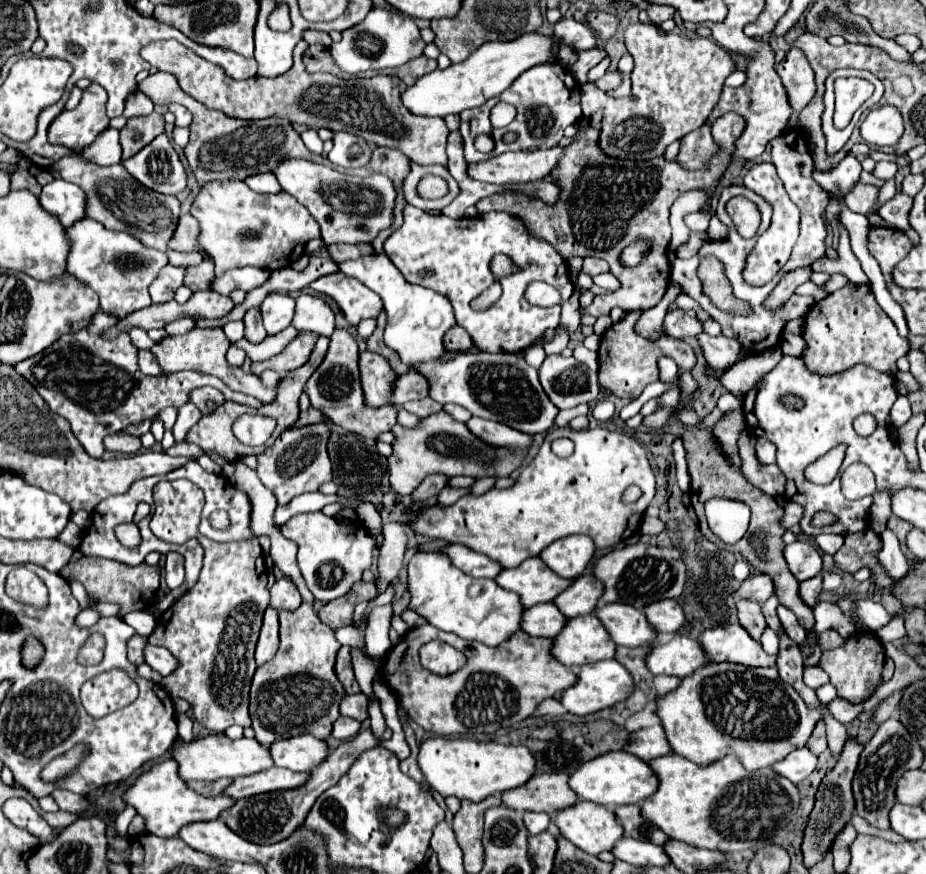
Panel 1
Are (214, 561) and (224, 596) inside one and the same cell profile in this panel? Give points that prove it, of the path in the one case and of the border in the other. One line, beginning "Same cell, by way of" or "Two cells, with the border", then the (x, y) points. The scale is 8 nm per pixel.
Same cell, by way of (223, 579)

